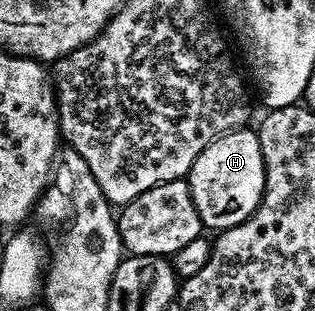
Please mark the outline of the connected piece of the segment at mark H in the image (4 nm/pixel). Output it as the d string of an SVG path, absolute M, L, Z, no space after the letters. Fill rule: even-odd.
M244 126L235 132L226 132L223 136L216 136L205 150L193 162L190 172L185 179L191 188L193 206L197 206L197 214L201 218L204 229L226 230L236 228L246 220L250 220L252 214L257 210L261 198L263 197L263 187L265 186L265 166L263 165L263 155L261 154L261 142L258 131Z

